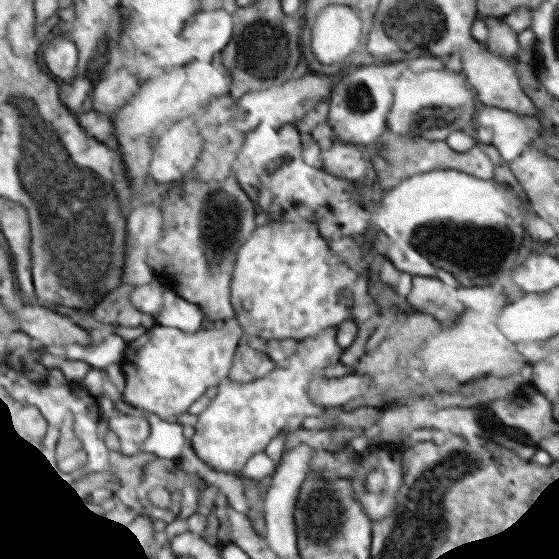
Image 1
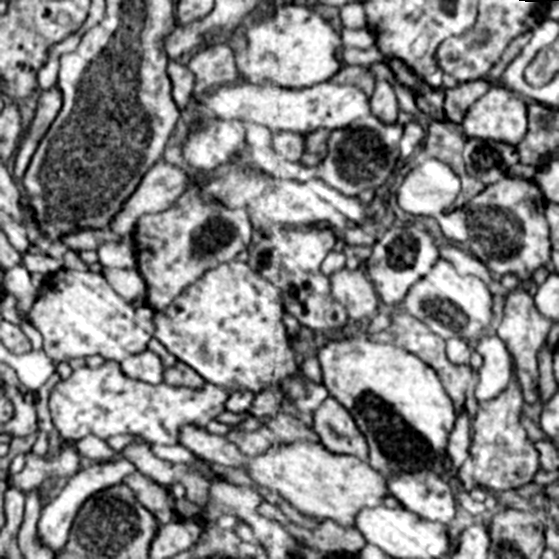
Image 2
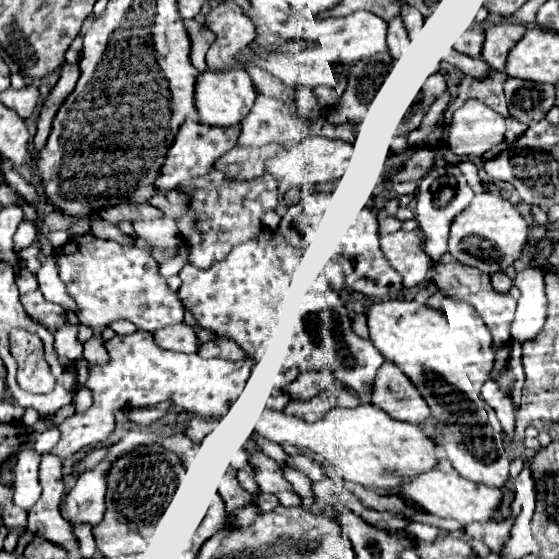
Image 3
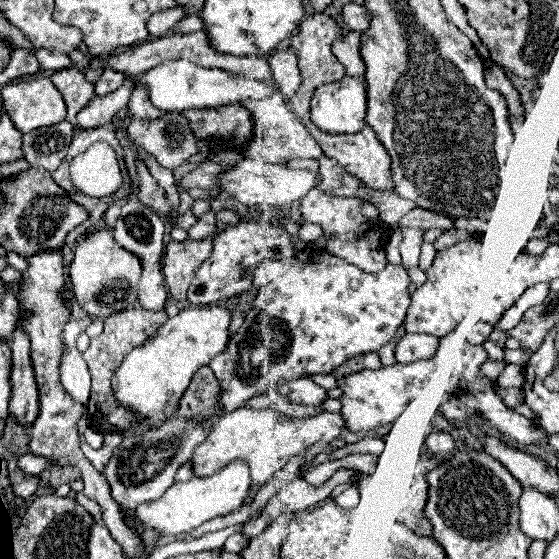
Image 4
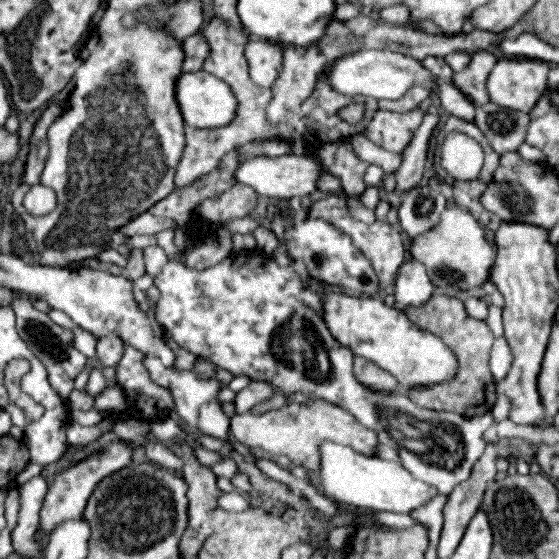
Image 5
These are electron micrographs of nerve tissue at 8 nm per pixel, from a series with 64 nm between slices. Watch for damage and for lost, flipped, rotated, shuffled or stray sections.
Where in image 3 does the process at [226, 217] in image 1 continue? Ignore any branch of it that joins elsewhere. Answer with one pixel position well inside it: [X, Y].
[224, 215]

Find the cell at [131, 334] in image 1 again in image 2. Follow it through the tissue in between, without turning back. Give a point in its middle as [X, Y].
[72, 261]

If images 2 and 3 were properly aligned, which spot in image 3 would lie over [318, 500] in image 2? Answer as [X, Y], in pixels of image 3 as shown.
[384, 472]

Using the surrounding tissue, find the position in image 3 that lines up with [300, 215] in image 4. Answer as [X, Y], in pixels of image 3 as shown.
[274, 200]

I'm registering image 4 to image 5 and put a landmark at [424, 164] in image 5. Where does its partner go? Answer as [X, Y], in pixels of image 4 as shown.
[132, 178]

